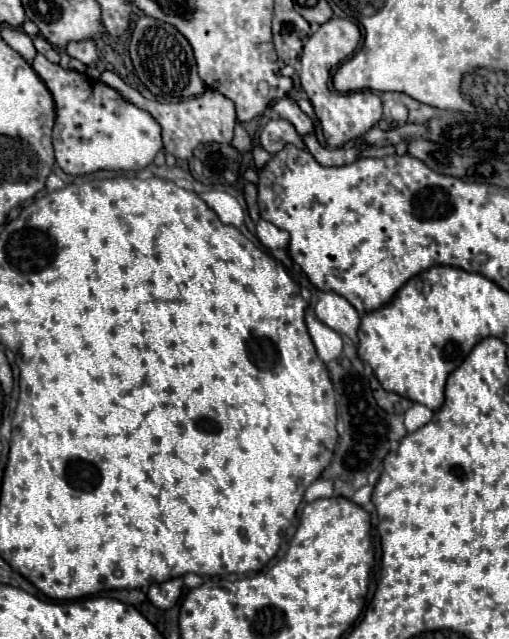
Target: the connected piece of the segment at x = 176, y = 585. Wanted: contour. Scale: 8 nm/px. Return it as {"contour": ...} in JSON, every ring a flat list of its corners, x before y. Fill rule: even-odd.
{"contour":[[174,578,174,580,168,580,164,584,152,584,148,590,148,598,156,608,168,610,178,602,182,588,184,588,182,578]]}

